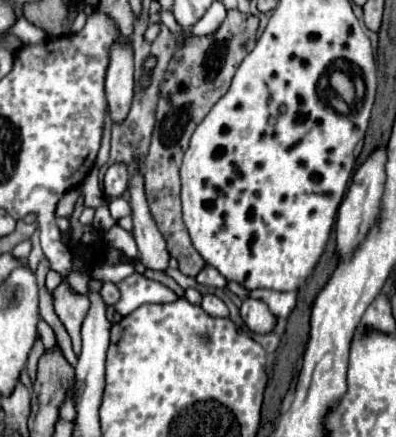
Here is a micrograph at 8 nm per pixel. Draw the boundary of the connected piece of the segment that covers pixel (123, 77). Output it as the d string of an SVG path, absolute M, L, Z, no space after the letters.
M114 45L106 73L106 99L112 123L122 123L134 99L134 63L132 45Z

